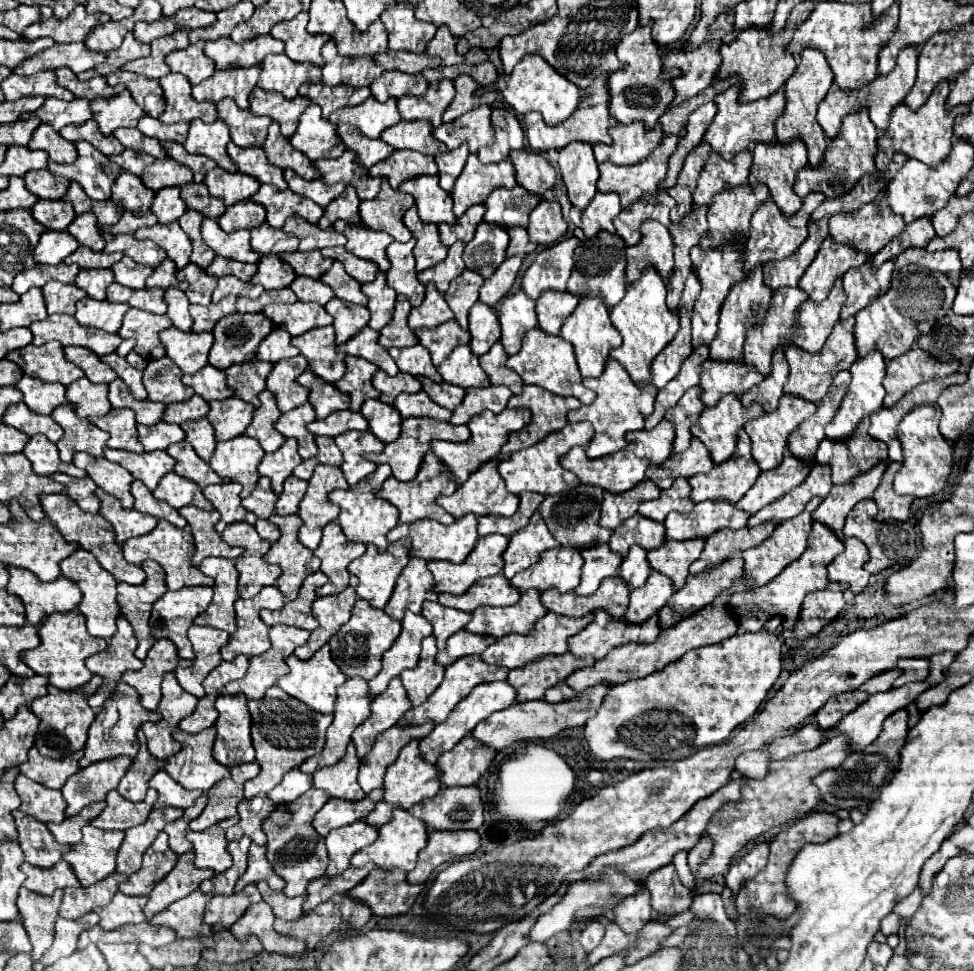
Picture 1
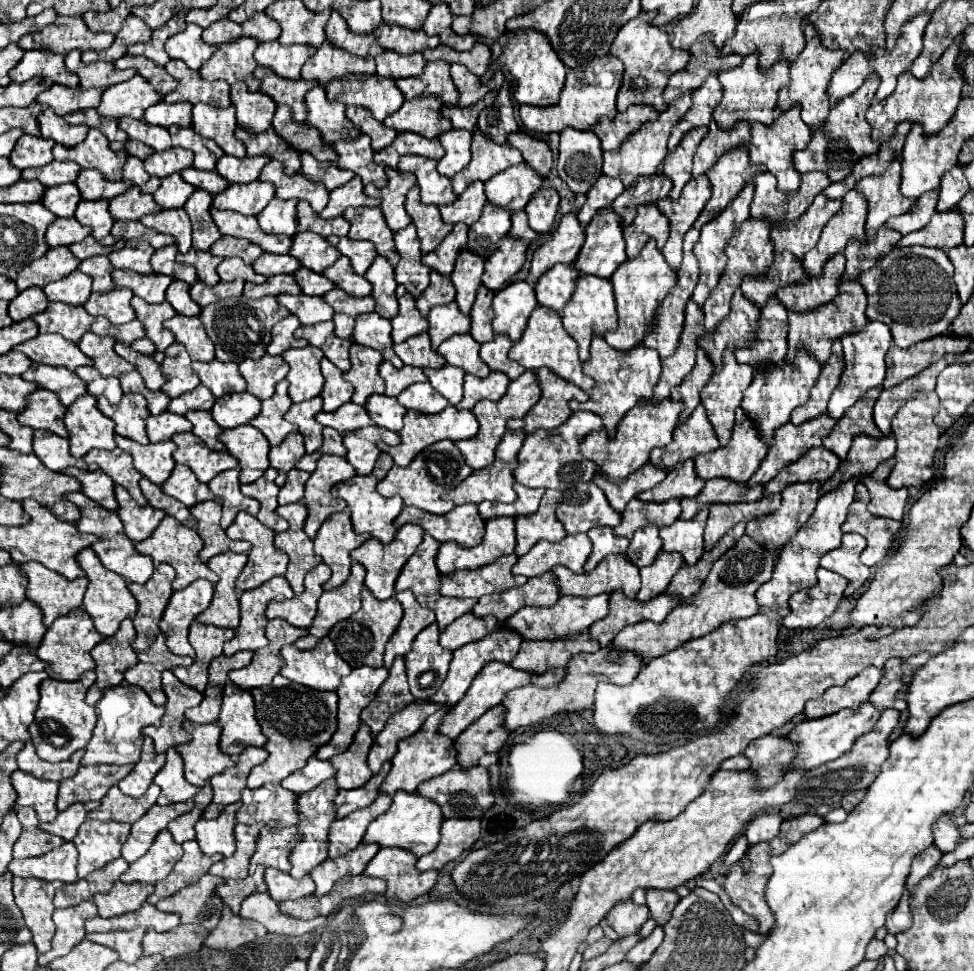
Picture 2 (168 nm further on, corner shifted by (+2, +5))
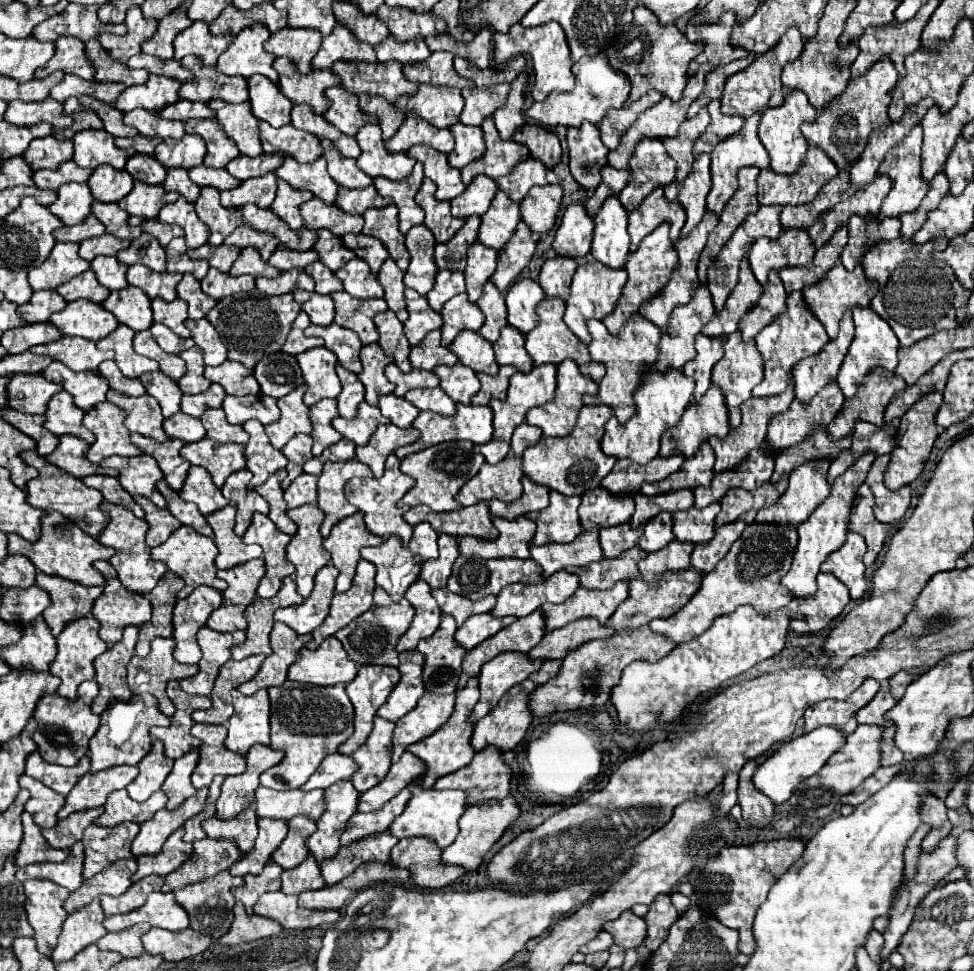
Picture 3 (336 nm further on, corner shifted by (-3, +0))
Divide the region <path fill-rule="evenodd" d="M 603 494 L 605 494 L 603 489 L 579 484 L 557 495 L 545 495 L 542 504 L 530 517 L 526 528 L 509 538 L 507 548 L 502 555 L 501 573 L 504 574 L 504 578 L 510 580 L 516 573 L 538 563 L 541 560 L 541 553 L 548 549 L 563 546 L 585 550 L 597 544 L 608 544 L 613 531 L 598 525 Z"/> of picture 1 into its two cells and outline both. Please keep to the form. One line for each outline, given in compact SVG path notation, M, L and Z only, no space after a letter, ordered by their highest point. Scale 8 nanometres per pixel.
M579 484L573 489L557 495L545 495L537 511L540 512L543 523L546 523L550 534L561 546L585 550L588 547L597 546L597 544L608 544L613 533L598 525L603 494L605 494L603 489Z
M536 510L526 528L509 538L503 552L503 569L505 579L512 579L516 573L528 569L541 560L541 553L548 549L561 547L543 523L540 512Z

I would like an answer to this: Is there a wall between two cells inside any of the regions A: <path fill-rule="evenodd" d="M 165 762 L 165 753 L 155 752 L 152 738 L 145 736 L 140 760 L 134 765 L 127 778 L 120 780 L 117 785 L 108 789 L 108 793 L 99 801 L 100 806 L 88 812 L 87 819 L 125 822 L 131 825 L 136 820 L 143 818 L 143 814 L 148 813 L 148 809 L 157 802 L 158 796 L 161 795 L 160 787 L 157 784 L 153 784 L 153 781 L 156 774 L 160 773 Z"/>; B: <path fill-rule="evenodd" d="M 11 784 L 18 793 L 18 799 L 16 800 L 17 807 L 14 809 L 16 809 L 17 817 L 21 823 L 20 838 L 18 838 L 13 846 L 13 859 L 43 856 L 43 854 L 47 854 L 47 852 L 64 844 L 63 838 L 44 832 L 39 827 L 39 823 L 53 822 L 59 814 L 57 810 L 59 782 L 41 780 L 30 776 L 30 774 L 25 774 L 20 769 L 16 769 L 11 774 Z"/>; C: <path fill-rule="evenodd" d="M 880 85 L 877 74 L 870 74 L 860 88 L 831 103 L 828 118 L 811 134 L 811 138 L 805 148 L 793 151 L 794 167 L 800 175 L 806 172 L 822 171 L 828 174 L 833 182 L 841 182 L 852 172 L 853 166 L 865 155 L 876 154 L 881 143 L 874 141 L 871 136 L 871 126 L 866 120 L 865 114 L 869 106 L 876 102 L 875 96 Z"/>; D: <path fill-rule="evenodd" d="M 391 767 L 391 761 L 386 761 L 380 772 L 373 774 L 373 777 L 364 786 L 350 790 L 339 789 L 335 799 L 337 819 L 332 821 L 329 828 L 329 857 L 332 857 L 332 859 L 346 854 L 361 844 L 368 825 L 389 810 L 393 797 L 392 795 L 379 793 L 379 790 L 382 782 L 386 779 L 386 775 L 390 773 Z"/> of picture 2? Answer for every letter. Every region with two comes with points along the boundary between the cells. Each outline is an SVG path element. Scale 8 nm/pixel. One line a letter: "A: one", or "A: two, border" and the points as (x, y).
A: two, border (152, 782), (140, 796), (127, 795), (117, 784)
B: two, border (17, 806), (30, 806), (34, 810), (39, 822)
C: one
D: two, border (379, 793), (364, 807), (354, 809), (346, 815), (337, 818)

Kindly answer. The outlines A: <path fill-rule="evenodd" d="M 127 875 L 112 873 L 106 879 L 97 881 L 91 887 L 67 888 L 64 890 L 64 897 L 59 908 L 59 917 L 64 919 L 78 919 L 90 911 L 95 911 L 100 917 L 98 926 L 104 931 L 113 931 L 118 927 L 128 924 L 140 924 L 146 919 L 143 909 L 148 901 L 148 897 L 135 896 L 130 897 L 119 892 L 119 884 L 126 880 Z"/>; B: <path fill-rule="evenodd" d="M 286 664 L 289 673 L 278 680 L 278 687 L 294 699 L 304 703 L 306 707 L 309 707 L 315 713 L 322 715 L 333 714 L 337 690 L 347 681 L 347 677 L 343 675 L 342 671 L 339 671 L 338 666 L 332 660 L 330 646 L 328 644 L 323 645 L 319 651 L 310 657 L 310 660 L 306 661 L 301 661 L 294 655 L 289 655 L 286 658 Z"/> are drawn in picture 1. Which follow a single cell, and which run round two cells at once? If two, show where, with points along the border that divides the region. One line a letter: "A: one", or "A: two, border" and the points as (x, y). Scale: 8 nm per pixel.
A: two, border (118, 892), (108, 902), (98, 906), (95, 910)
B: one

